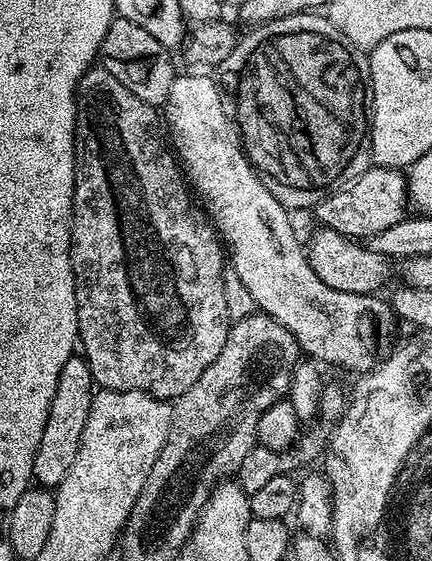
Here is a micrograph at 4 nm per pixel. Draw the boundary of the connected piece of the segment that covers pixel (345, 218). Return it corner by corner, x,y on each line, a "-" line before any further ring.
372,165
352,183
315,204
313,214
320,219
323,227
331,227
337,233
363,241
397,224
408,214
407,207
409,211
404,172
394,167

